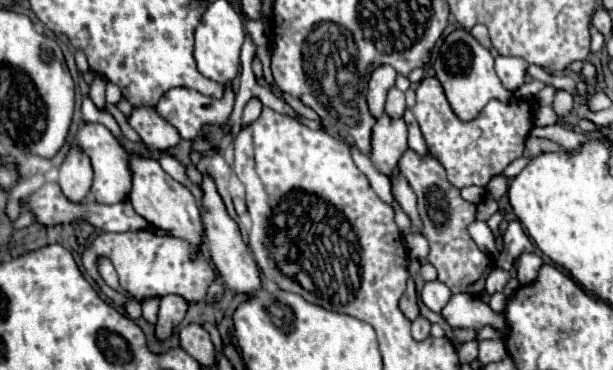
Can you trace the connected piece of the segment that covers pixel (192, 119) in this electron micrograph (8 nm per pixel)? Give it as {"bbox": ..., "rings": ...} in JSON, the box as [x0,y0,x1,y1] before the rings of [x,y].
{"bbox":[155,84,235,140],"rings":[[[225,84],[225,94],[219,100],[203,96],[197,90],[179,86],[179,88],[171,88],[169,92],[165,92],[165,96],[155,106],[155,110],[169,124],[173,124],[179,130],[179,134],[181,134],[183,140],[193,140],[205,126],[223,126],[227,122],[227,118],[231,116],[231,112],[233,112],[233,102],[235,102],[235,92],[233,92],[231,84]]]}

